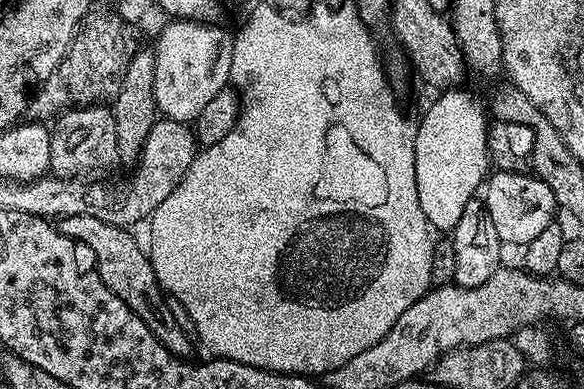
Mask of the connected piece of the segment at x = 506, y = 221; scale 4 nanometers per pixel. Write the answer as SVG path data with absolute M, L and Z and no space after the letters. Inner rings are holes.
M495 171L486 178L485 190L487 198L485 204L487 213L493 219L493 227L497 227L500 242L516 247L529 243L536 235L541 235L545 227L549 227L556 220L557 206L555 196L548 185L540 177L527 173L513 173L514 171Z

